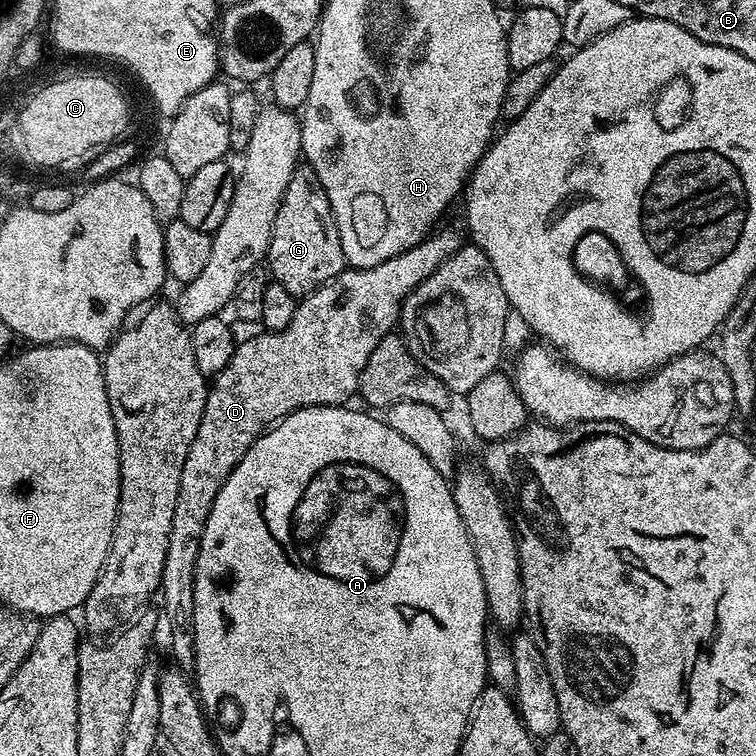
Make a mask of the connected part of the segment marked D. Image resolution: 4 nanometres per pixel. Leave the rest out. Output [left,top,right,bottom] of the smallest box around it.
[158,228,462,674]

